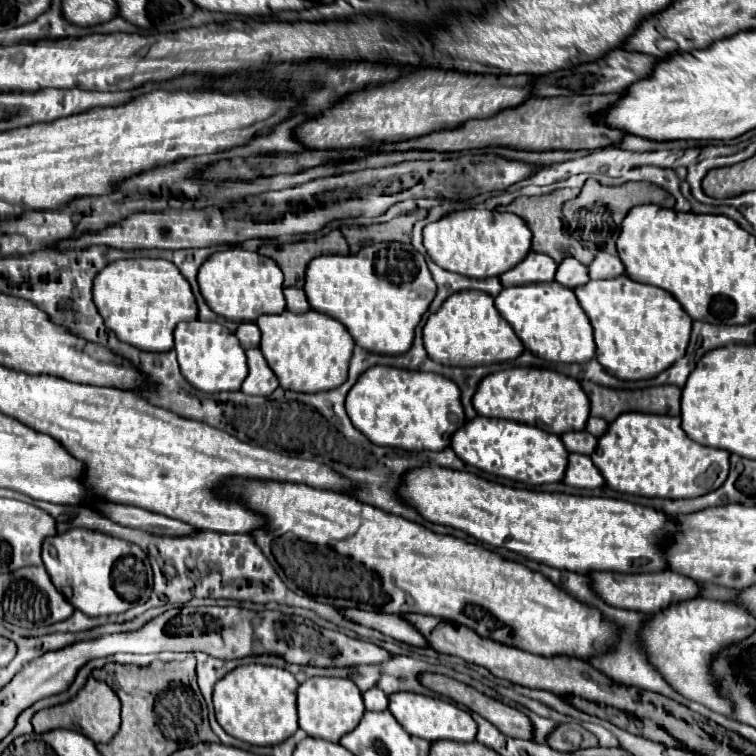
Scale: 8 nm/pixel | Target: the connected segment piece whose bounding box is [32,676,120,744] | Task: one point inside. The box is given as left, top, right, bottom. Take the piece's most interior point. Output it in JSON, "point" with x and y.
{"point":[95,712]}

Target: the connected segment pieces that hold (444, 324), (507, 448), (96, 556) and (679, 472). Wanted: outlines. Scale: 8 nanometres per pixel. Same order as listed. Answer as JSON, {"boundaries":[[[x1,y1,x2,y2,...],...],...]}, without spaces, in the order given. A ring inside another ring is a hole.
{"boundaries":[[[478,290,454,292,444,300,438,312,430,314,428,322,424,324,424,348,434,362,460,368,506,362,524,352,524,346,512,332,510,324,498,314,494,298]],[[476,416,474,420,466,422,464,428,460,428,452,436,452,448,460,456,460,460,476,466,478,470,530,486,560,482,568,464,568,450,564,448,560,436,544,432,536,426,526,426,522,422,500,418]],[[72,528,64,534,48,536,42,546,42,560,52,576,52,584,64,592,66,600,82,610,88,616,104,616,104,614,122,614,132,608,128,600,120,600,116,596,116,588,112,588,112,564,120,560,120,556,128,556,130,542,100,534,96,530,86,528]],[[626,412,598,440,592,462,604,474,606,486,622,494,646,498,696,498,720,488,728,476,728,450,696,444,680,428,680,418],[700,478,700,492,698,492]]]}

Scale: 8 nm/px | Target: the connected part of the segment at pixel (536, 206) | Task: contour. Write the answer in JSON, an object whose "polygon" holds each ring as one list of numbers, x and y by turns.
{"polygon":[[564,188,564,190,554,190,554,192,546,194,546,196,532,196,532,198,520,196,520,198,516,198,512,204,500,206,498,210,500,210,500,212,518,214,522,220,526,220,528,228,530,228,532,234,534,234,532,250,544,252,544,254,549,255,557,264,559,264,563,258,572,256,588,266,594,259,594,255,570,234,563,222,562,206,566,200,574,198,576,194,578,194,578,190]]}

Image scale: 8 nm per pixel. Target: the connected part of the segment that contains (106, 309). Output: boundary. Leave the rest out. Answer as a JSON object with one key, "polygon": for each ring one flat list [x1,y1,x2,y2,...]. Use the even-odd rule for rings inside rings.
{"polygon":[[130,258,108,264,94,278,94,304,104,324,122,340,140,350,168,352,174,348,174,328,182,320,198,316,188,280,168,260]]}

